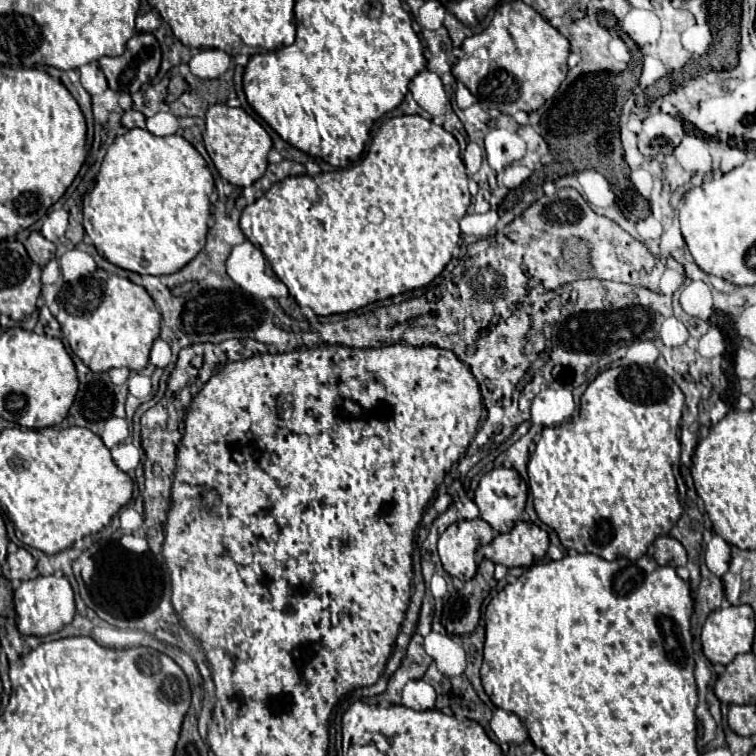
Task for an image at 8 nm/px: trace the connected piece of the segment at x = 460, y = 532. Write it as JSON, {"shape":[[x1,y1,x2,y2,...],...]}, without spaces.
{"shape":[[483,519,473,521,457,521,445,529,439,537,439,557,443,569,461,581,469,581,475,571,475,551,481,545,479,531,475,531,475,523,485,523]]}

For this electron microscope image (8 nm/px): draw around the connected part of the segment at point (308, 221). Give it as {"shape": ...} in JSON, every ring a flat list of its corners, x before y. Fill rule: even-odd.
{"shape":[[403,115,381,125,367,155,355,167,315,177,297,175,275,183,263,197,243,209,241,231,263,251,273,273,287,285,297,305,325,317,355,311,367,303,431,283,461,243,459,221,469,201,469,179,457,139,421,115],[371,207,379,207,385,215,379,225,367,219]]}

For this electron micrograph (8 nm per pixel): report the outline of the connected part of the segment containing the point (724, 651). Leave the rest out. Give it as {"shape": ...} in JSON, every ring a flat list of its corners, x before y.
{"shape":[[723,605,707,617,701,631,701,647,711,663,727,665,735,655,751,651,753,635,753,609,749,605]]}

